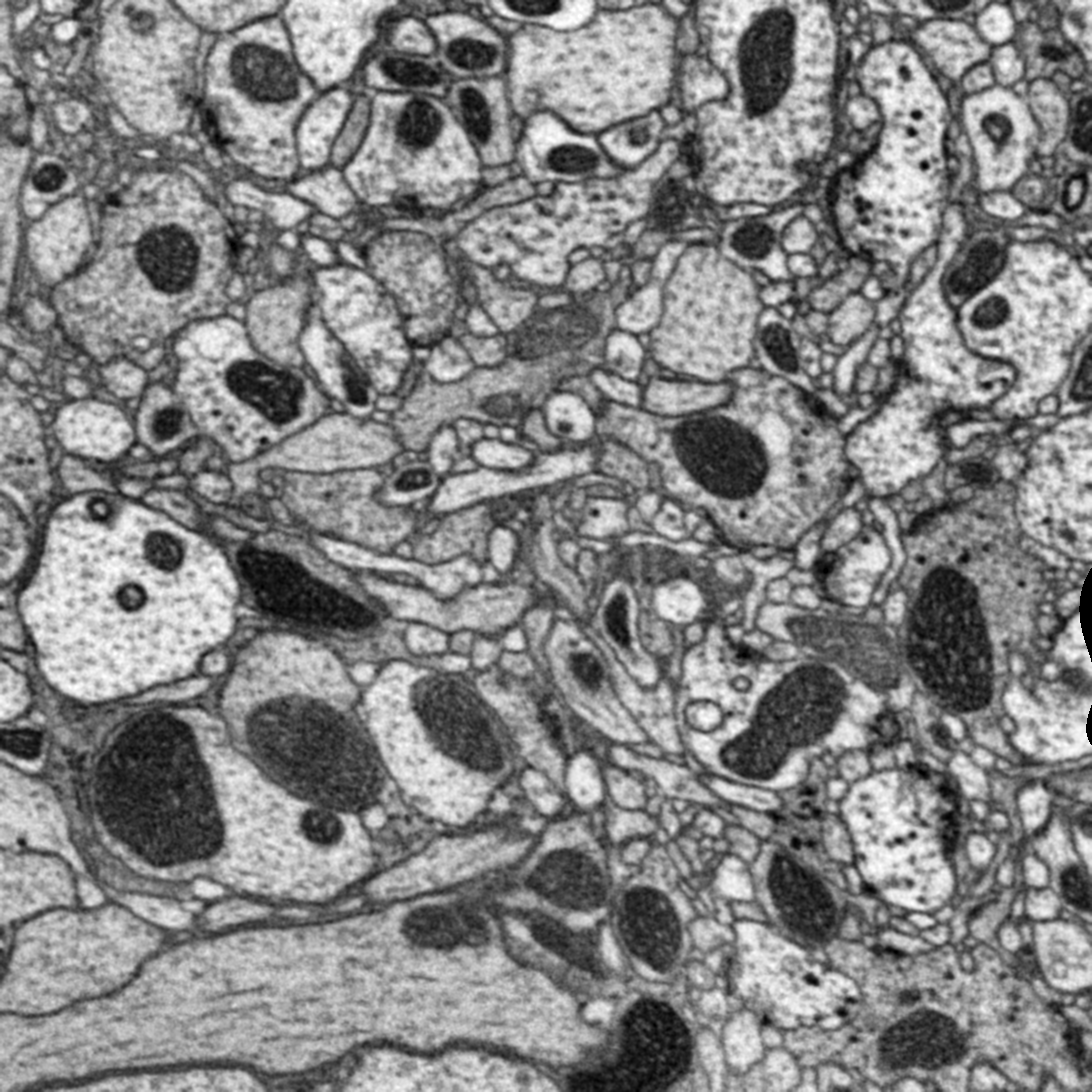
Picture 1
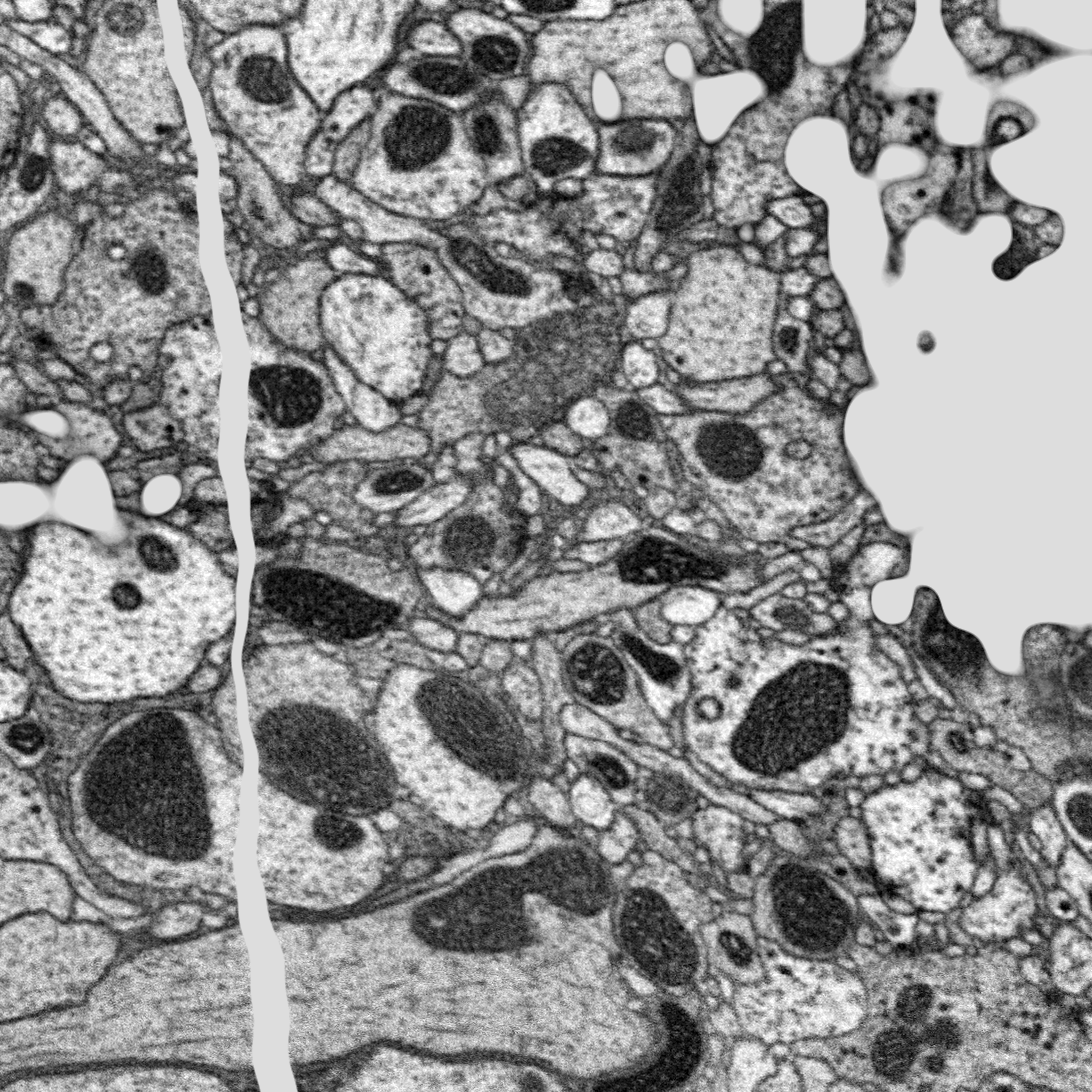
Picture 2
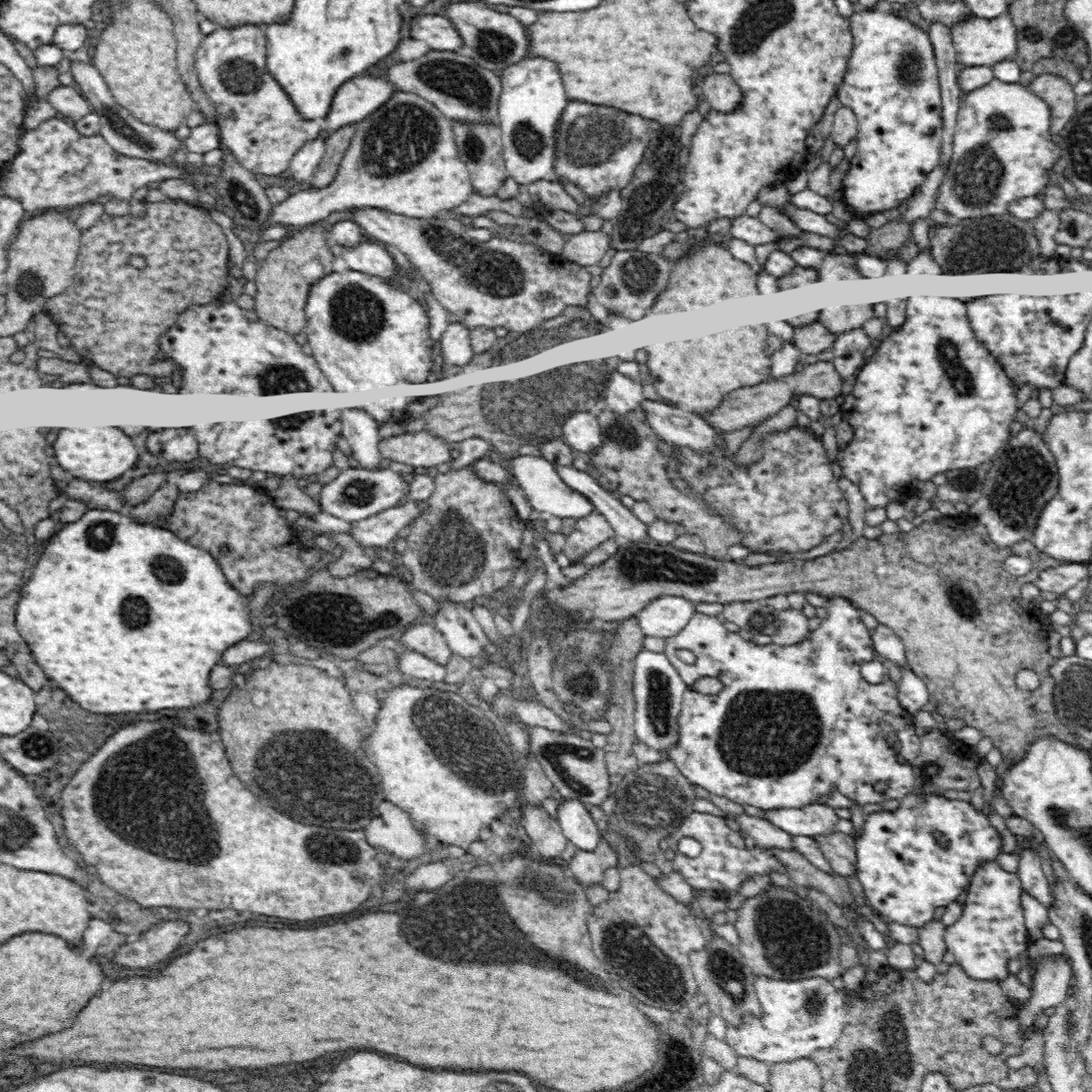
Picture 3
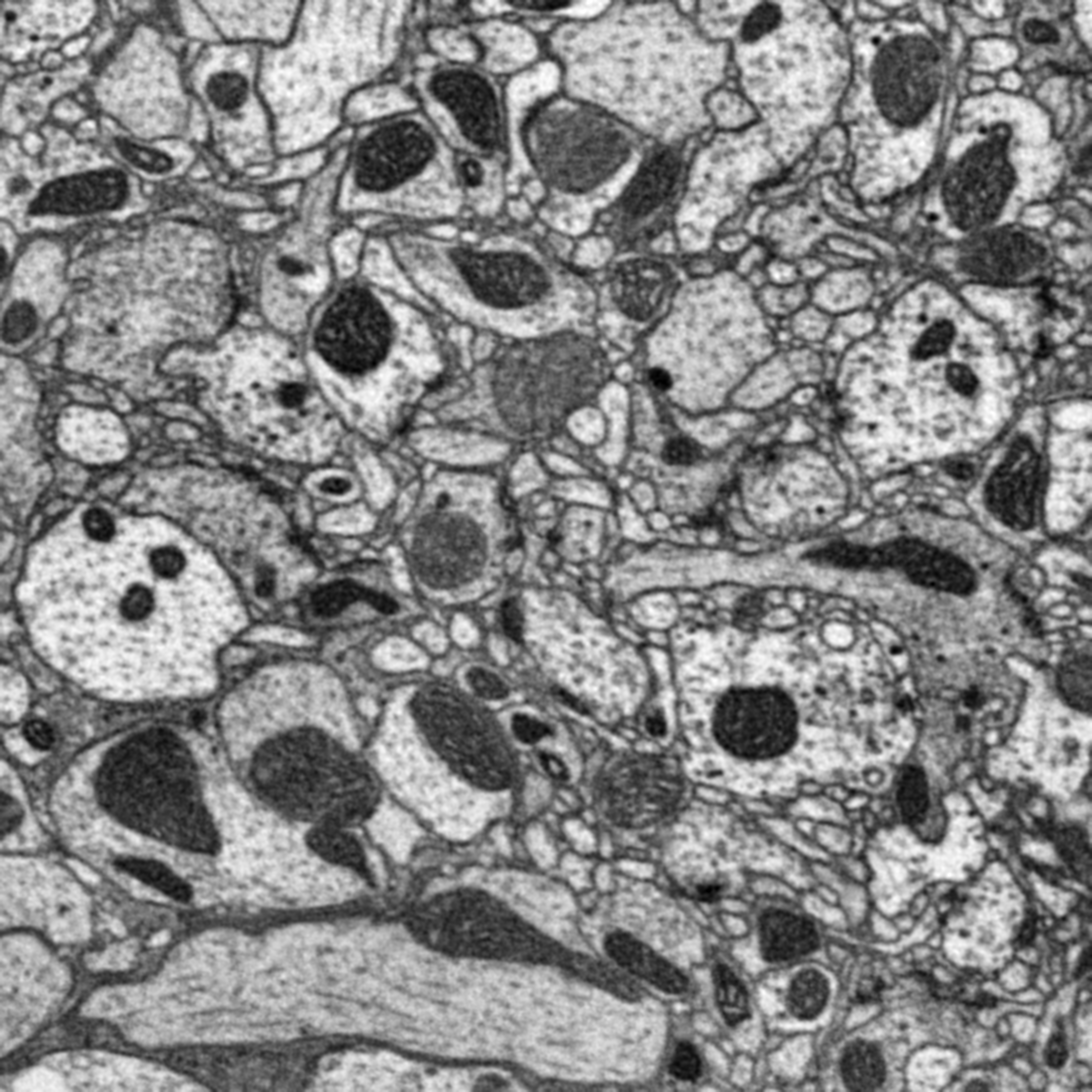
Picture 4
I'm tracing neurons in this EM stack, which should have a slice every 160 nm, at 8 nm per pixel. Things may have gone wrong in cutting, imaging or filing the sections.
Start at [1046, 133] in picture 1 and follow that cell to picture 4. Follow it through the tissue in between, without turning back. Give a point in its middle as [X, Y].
[1055, 93]

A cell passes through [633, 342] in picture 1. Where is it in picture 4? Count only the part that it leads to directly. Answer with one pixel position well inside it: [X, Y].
[614, 400]

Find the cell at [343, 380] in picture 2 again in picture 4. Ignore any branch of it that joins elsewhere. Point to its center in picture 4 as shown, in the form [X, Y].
[381, 487]

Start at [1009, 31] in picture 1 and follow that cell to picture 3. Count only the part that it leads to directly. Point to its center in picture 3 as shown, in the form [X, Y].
[986, 2]

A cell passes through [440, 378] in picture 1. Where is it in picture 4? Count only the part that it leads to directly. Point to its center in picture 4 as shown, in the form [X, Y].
[461, 335]

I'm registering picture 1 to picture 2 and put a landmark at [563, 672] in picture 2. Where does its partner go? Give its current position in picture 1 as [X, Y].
[553, 673]

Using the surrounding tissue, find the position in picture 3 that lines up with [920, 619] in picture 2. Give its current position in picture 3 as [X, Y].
[906, 634]

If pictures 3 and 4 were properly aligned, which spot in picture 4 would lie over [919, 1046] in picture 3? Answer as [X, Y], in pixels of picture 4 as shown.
[917, 1033]

